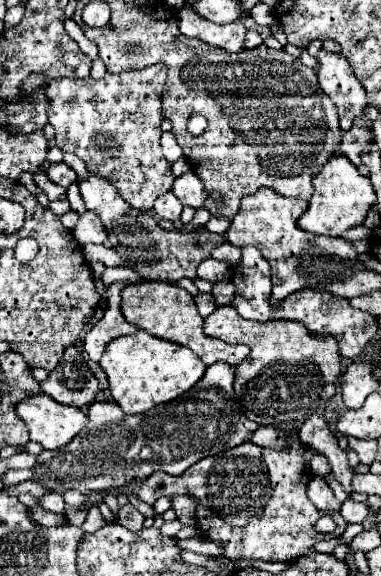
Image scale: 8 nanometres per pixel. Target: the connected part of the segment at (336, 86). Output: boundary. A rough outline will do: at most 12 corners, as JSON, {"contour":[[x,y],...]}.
{"contour":[[319,51],[317,79],[341,129],[365,111],[365,89],[341,53]]}

